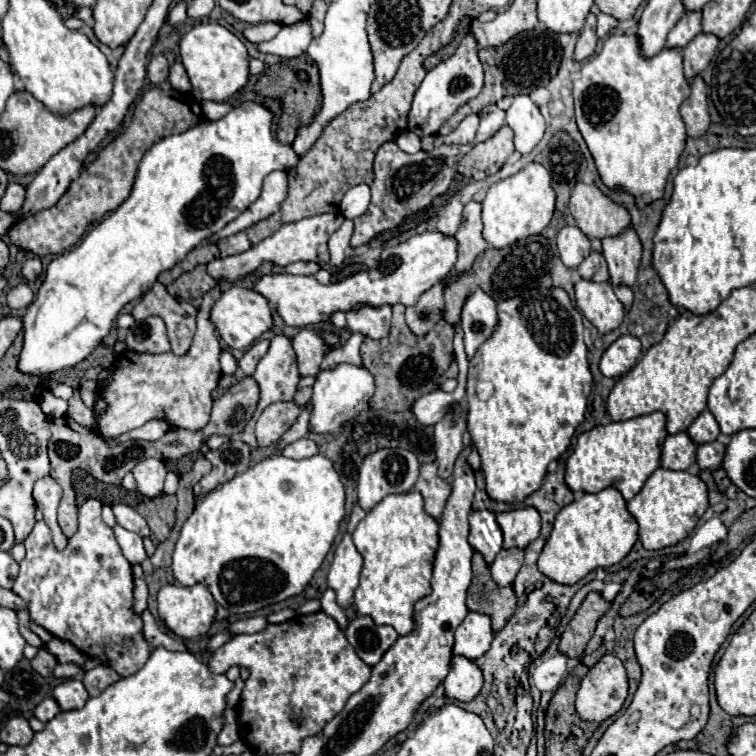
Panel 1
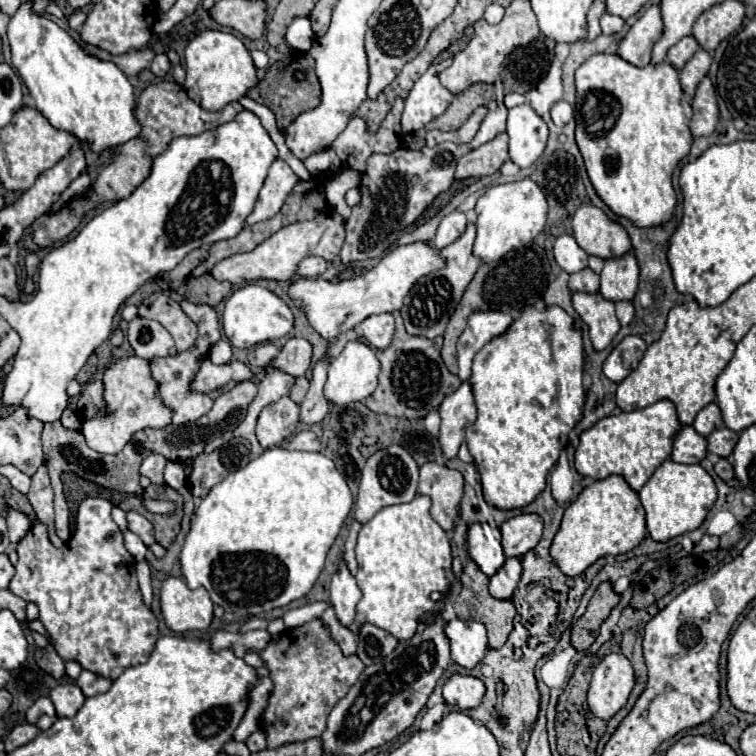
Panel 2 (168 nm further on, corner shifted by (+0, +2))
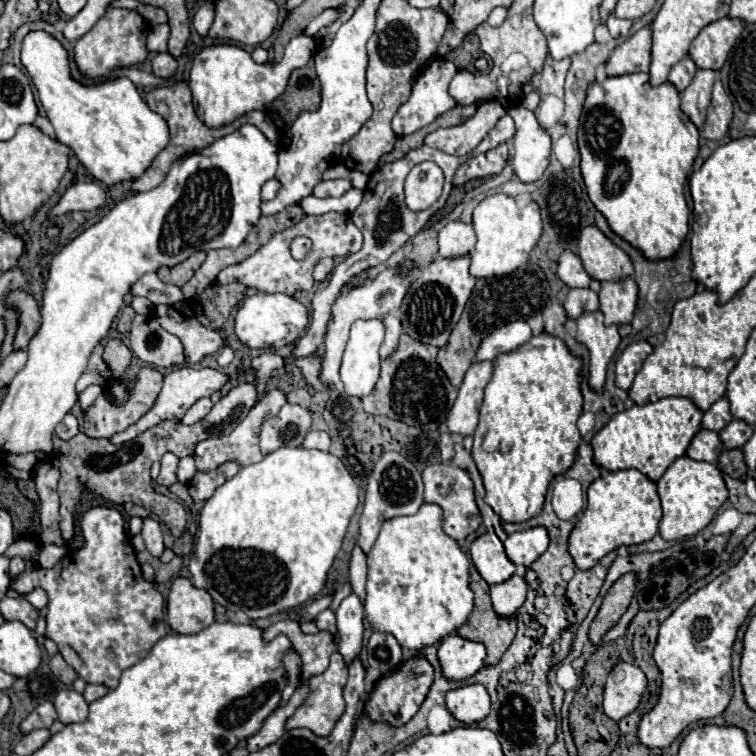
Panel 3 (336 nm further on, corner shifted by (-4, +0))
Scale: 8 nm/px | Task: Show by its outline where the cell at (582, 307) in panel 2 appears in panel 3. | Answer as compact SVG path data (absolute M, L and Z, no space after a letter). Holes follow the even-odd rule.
M585 312L577 320L575 338L589 350L589 388L603 392L607 364L621 342L617 326L605 326L601 312Z

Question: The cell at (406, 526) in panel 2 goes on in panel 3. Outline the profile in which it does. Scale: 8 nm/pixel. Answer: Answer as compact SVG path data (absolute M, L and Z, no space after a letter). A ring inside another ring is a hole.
M423 504L413 516L391 518L367 554L367 600L365 616L377 632L389 632L401 648L423 650L441 638L455 634L473 610L473 592L469 588L469 558L459 544L443 532L443 510L437 504Z

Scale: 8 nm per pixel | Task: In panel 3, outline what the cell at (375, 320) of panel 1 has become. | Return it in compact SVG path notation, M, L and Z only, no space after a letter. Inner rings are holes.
M387 314L383 318L383 322L385 322L385 342L381 346L381 358L389 358L399 344L399 336L401 336L403 328L401 328L401 322L391 314Z

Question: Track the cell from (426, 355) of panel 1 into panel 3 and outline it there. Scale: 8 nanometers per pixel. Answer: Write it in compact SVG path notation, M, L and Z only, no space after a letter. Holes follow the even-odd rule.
M403 334L397 350L381 362L381 378L373 392L363 398L363 410L401 420L423 430L437 430L445 422L445 416L457 398L457 388L451 386L445 372L435 362L435 356L435 346L419 344L419 340L411 340L411 336Z

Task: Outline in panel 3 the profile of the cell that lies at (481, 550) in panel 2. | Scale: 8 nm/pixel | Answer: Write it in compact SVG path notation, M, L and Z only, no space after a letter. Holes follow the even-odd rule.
M483 534L473 540L471 560L489 586L501 584L515 574L515 564L507 558L501 540L495 534Z

